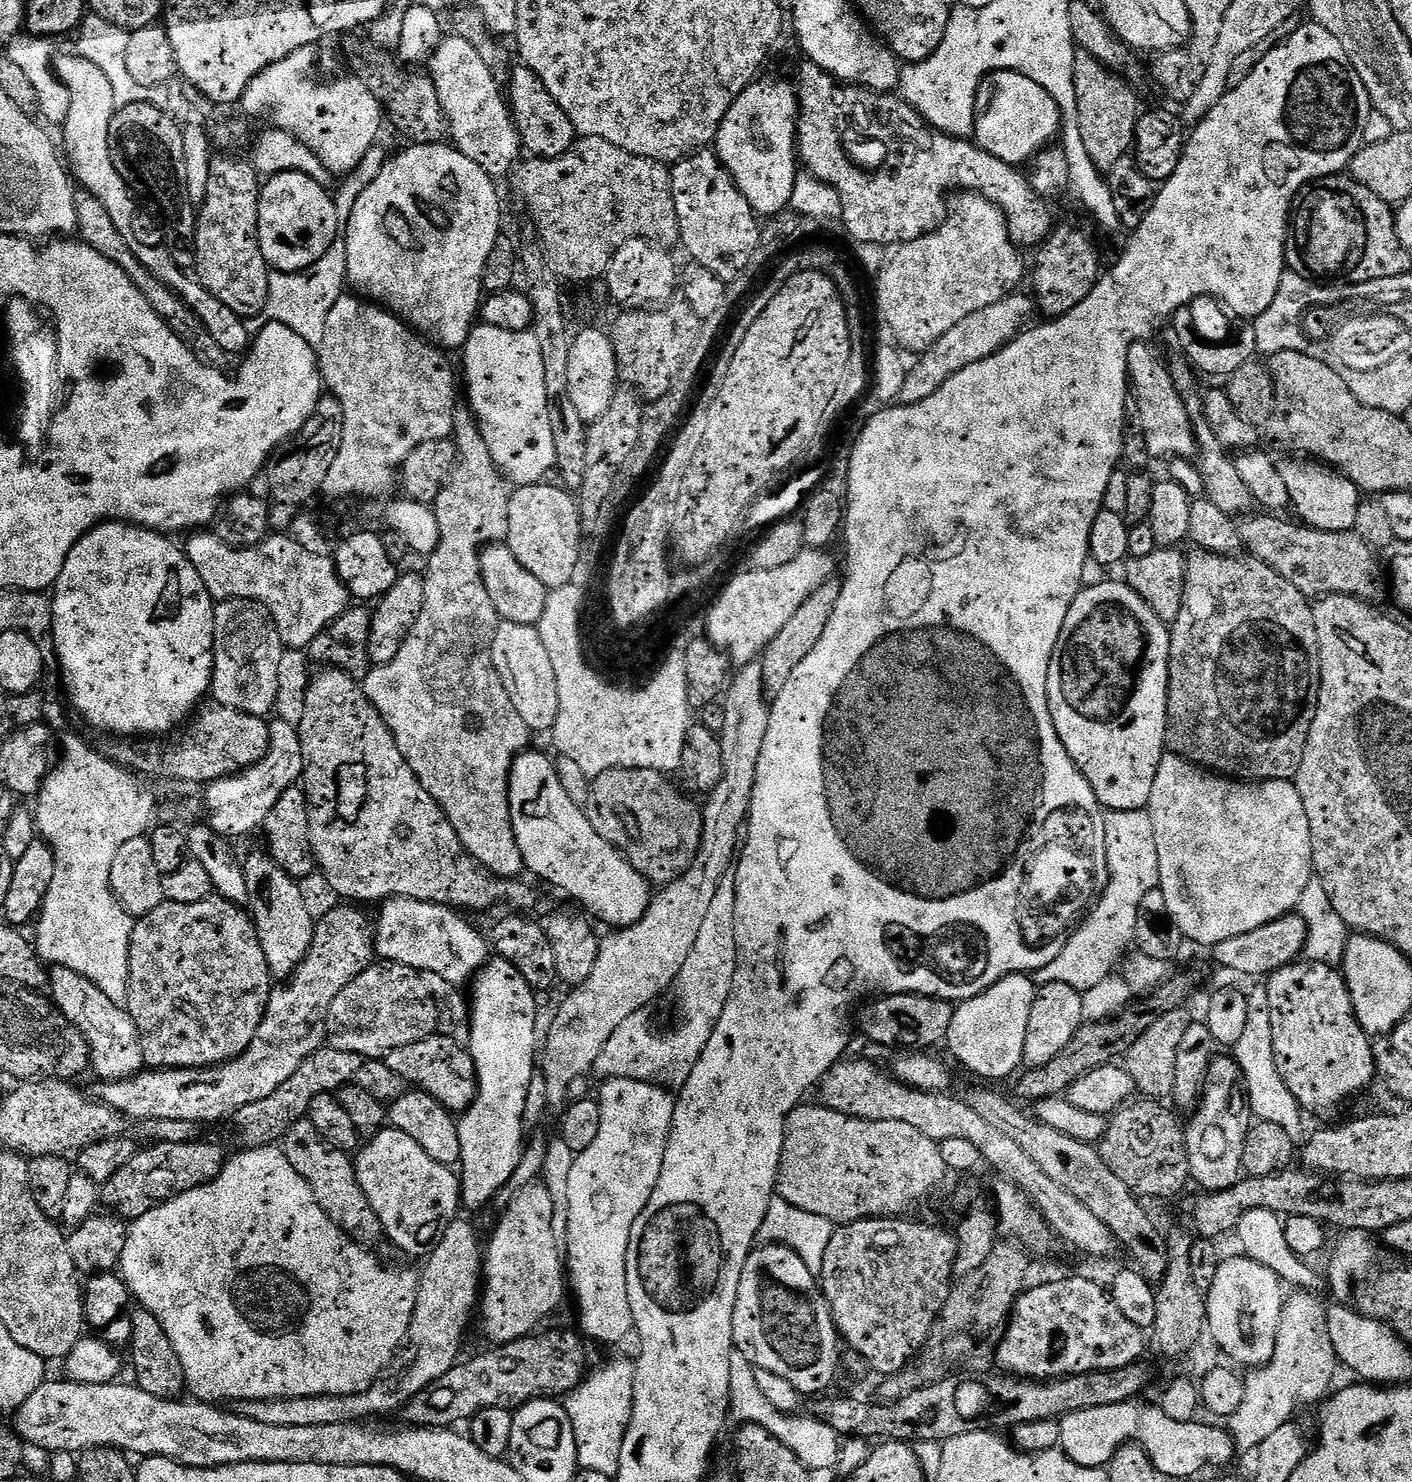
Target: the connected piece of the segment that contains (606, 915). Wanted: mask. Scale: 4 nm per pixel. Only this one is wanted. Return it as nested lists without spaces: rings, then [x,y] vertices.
[[[526,750],[516,757],[508,776],[508,805],[512,815],[512,830],[525,869],[564,892],[582,906],[585,909],[582,910],[589,917],[594,916],[606,924],[612,924],[608,926],[637,924],[644,917],[652,897],[648,880],[622,859],[617,849],[594,832],[583,807],[576,806],[563,790],[553,759],[532,751]]]

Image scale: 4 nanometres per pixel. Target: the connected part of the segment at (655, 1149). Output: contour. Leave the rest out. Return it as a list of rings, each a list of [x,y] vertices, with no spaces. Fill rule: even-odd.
[[[626,1078],[604,1080],[598,1103],[600,1125],[598,1138],[575,1157],[567,1187],[570,1201],[569,1226],[566,1245],[566,1280],[570,1292],[576,1295],[580,1311],[579,1331],[596,1340],[620,1340],[633,1331],[630,1300],[626,1294],[626,1250],[633,1222],[642,1214],[654,1186],[662,1174],[662,1162],[672,1129],[672,1115],[676,1109],[673,1093],[657,1084],[634,1082]]]

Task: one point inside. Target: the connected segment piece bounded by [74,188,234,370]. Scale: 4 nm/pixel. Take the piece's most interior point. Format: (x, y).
(94, 227)

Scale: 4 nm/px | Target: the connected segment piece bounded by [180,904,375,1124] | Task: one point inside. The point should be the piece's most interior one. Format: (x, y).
(295, 1024)

